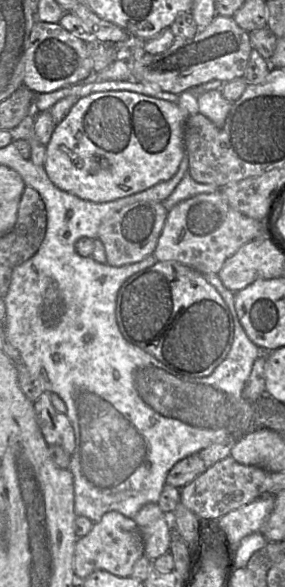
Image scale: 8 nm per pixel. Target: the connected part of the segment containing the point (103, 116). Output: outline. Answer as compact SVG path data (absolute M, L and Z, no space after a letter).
M102 91L80 98L70 109L65 118L56 125L49 143L46 145L44 168L52 183L62 191L73 194L80 199L96 203L105 203L137 194L161 182L172 178L177 172L184 155L184 123L186 115L178 103L150 97L131 91Z

